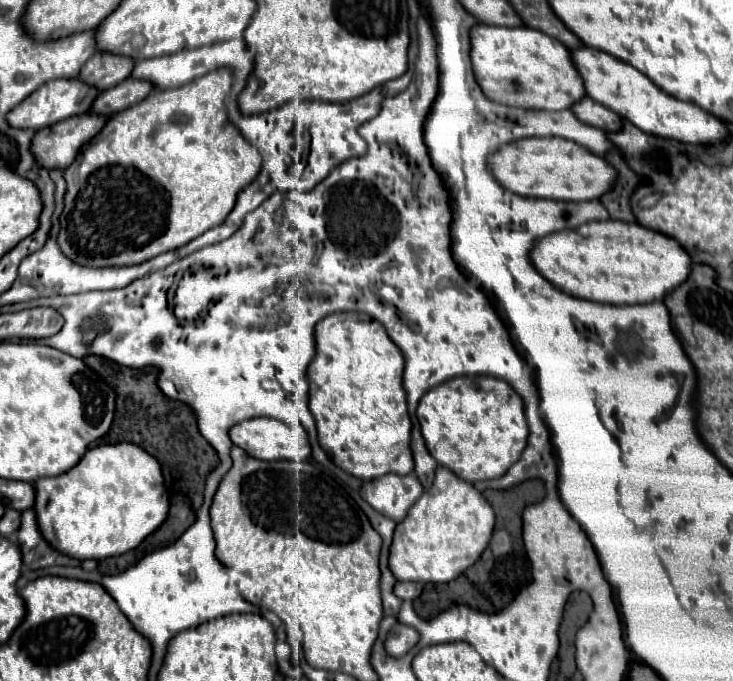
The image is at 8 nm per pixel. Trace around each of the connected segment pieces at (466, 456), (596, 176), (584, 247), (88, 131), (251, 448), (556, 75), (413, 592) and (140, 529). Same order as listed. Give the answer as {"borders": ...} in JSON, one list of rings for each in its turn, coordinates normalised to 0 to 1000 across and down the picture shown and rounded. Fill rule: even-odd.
{"borders":[[[[625,552],[595,567],[576,584],[570,617],[598,681],[638,708],[685,699],[709,673],[720,646],[715,587],[693,561],[674,552]]],[[[718,203],[682,214],[668,229],[668,253],[701,285],[772,297],[816,294],[821,285],[835,279],[843,261],[843,253],[821,229],[813,229],[772,203]]],[[[846,323],[802,326],[783,338],[748,344],[731,355],[731,364],[726,367],[726,385],[731,396],[756,420],[761,420],[767,429],[786,438],[821,443],[821,446],[840,446],[840,449],[884,446],[884,443],[906,441],[909,432],[914,432],[930,414],[936,414],[944,396],[941,373],[920,349],[911,349],[909,344],[879,335],[868,326],[857,329]]],[[[120,164],[57,188],[46,200],[44,223],[63,247],[90,247],[104,232],[106,220],[139,191],[145,176],[147,170]]],[[[374,614],[333,617],[314,631],[314,643],[322,655],[330,655],[330,661],[347,667],[347,673],[393,673],[412,678],[426,664],[415,626],[407,626],[404,634]]],[[[655,35],[641,47],[641,59],[641,82],[652,123],[660,138],[679,153],[723,162],[769,162],[799,141],[797,120],[783,100],[778,73],[737,44],[720,38],[690,41]]],[[[540,855],[538,869],[548,881],[568,881],[576,872],[576,863],[578,863],[578,858],[573,858],[573,855]]],[[[142,652],[120,661],[106,684],[85,699],[55,702],[49,711],[49,752],[60,790],[85,814],[106,822],[136,822],[183,808],[226,761],[232,734],[224,717],[218,678],[188,652]]]]}

